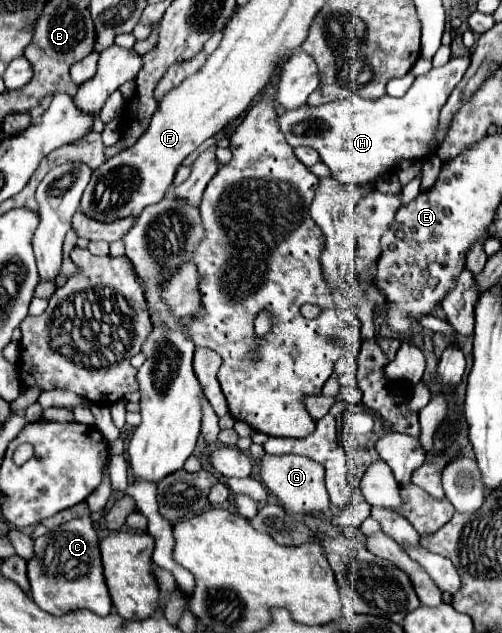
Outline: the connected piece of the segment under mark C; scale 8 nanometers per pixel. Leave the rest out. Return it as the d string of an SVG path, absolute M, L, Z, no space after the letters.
M71 519L35 539L35 555L27 561L31 599L53 615L63 615L71 609L89 609L97 615L109 615L113 605L101 569L99 535L93 529L91 519Z

